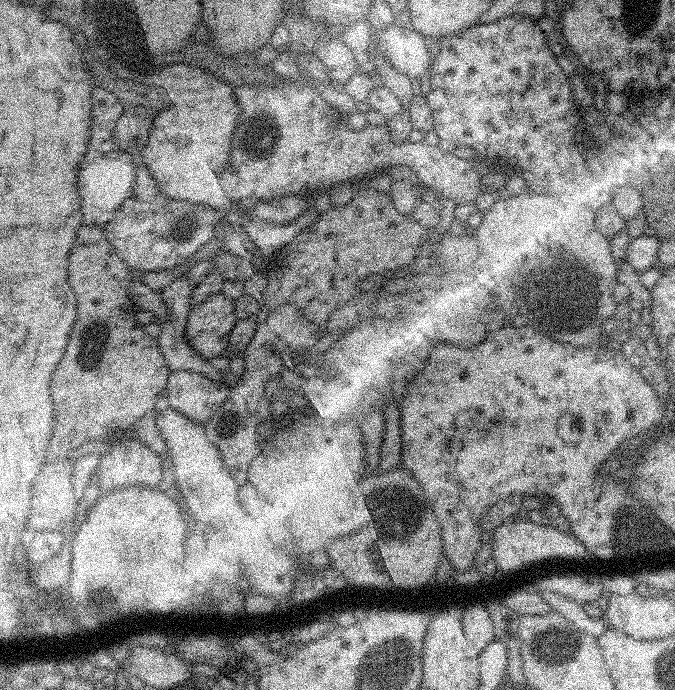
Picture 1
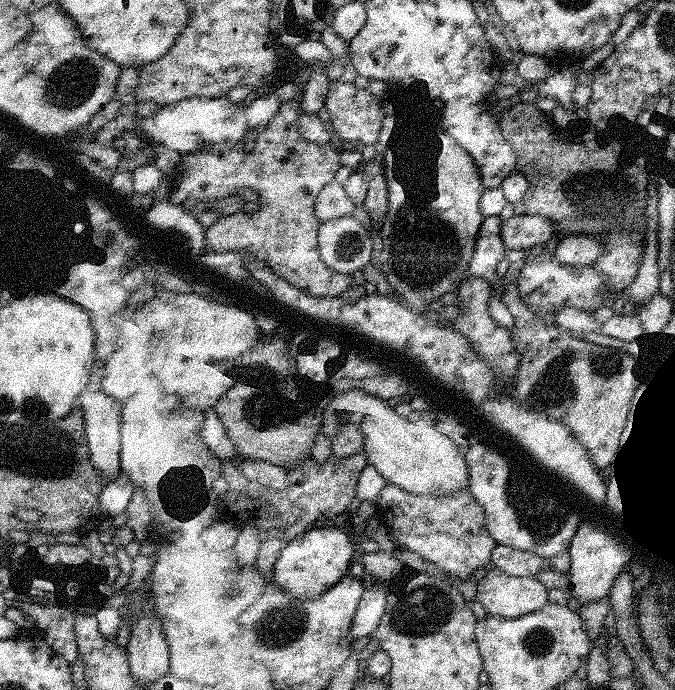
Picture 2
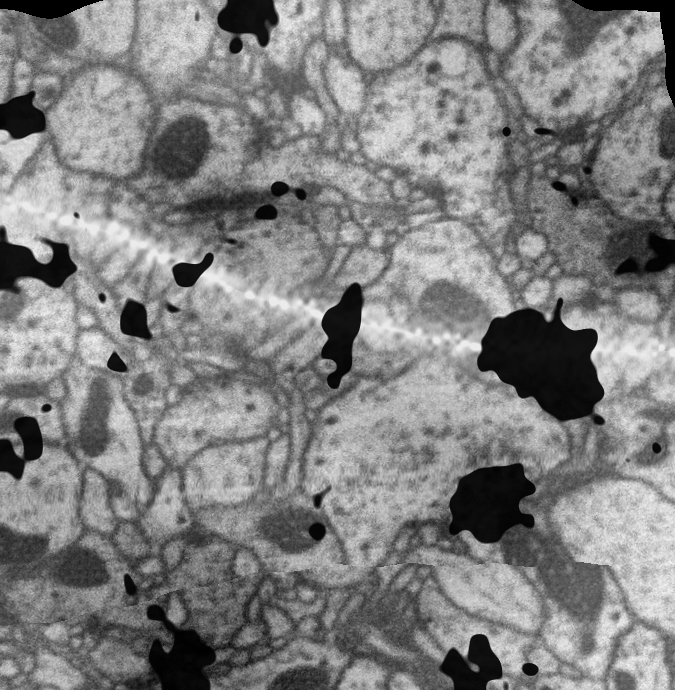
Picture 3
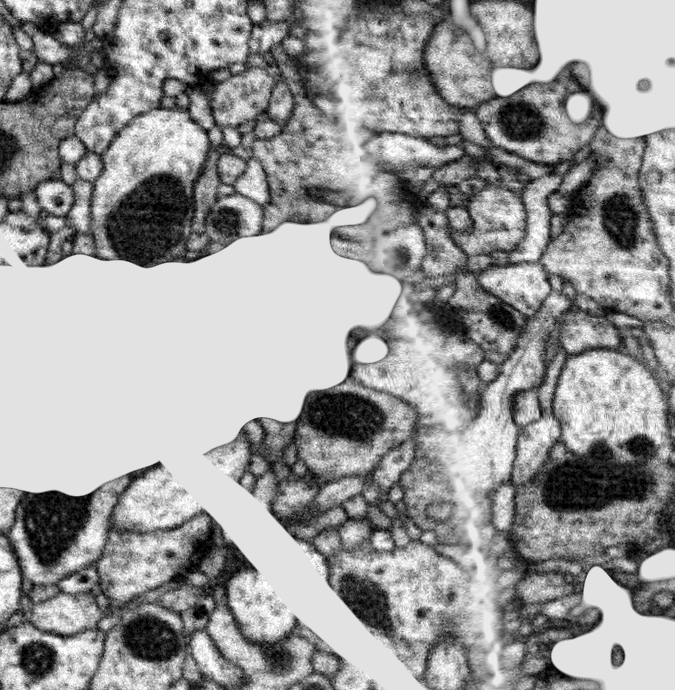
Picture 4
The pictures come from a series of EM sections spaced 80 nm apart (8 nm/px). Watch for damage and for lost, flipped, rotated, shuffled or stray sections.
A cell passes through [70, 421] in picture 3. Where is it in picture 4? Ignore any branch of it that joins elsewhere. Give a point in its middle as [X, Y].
[487, 450]

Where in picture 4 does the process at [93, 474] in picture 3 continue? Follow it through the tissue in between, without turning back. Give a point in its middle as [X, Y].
[533, 445]

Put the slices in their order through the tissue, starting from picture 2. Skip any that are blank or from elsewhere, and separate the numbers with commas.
2, 4, 1, 3

